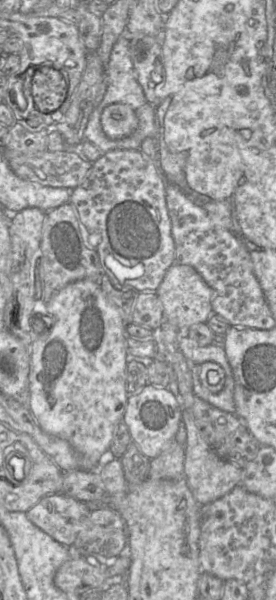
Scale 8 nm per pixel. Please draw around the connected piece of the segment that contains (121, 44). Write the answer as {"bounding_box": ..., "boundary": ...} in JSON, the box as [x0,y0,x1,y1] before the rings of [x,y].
{"bounding_box":[102,34,147,110],"boundary":[[[129,34],[121,35],[113,45],[106,65],[106,92],[102,109],[114,103],[123,103],[134,110],[147,102],[129,52]]]}

